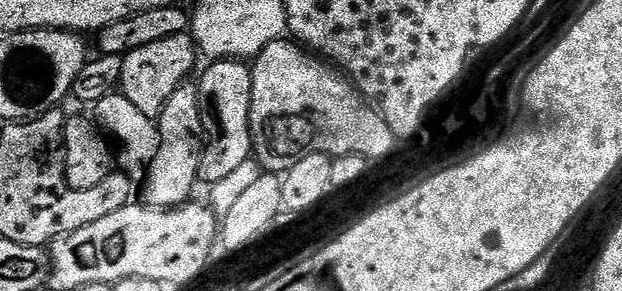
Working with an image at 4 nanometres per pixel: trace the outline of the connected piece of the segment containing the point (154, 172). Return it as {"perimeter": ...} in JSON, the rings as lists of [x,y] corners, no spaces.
{"perimeter":[[[195,84],[179,86],[157,116],[159,147],[153,164],[147,169],[144,201],[155,209],[174,209],[186,205],[201,174],[201,142],[195,139],[203,134],[199,107],[199,88]]]}

